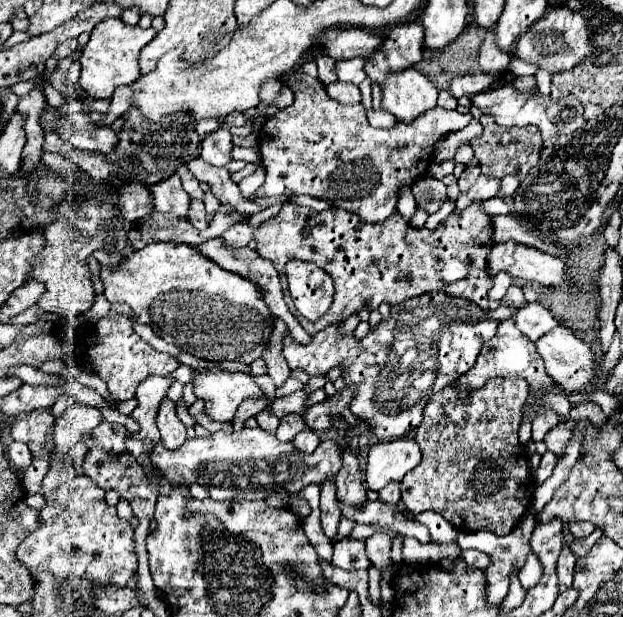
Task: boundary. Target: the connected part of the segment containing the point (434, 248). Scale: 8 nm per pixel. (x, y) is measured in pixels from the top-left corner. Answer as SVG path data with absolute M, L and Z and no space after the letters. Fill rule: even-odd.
M481 201L461 213L451 213L435 230L413 229L399 213L383 223L371 225L339 207L329 207L327 211L317 213L307 207L285 203L277 217L265 221L257 229L255 241L257 253L269 259L281 277L289 311L311 337L329 325L357 315L361 309L375 311L381 303L393 307L409 297L419 297L431 291L467 299L477 303L483 311L489 311L487 291L491 287L491 277L487 275L487 253L493 239L491 215L481 211ZM289 259L313 261L333 277L335 299L323 319L307 321L295 309L283 271Z

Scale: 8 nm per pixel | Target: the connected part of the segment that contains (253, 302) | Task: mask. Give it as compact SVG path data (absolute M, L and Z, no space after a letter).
M151 243L127 257L117 271L101 269L101 281L105 285L105 297L109 303L127 303L135 311L139 323L147 323L167 343L175 343L185 353L191 353L199 359L241 361L249 365L263 355L273 331L275 315L265 303L259 287L243 275L225 271L191 245L175 247L173 243Z

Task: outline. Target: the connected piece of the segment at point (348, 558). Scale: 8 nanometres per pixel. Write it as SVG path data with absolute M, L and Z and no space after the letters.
M345 537L341 541L335 541L333 551L333 565L345 571L357 571L357 569L369 569L371 561L367 559L365 541Z

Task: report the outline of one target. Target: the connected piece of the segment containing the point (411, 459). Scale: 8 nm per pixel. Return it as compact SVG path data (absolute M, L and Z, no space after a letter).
M411 437L379 441L369 449L365 481L373 491L381 491L391 481L401 481L405 473L421 463L419 443Z

